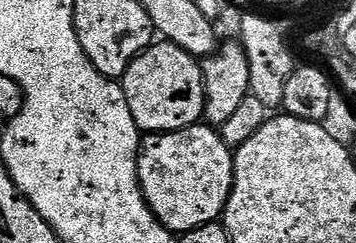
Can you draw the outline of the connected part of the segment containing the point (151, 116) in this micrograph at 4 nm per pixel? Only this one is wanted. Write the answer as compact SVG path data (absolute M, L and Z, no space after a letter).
M164 40L154 41L131 63L119 81L127 96L127 108L131 108L131 116L137 129L142 132L185 130L202 121L205 89L201 62L175 44Z

